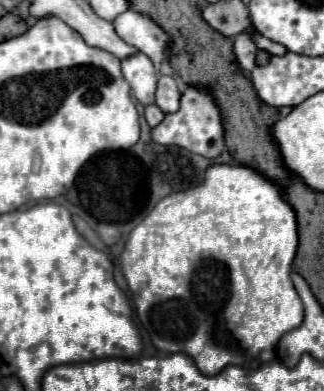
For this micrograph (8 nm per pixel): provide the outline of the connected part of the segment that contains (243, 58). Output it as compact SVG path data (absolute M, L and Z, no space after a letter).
M240 33L240 35L234 37L234 51L236 51L236 57L238 57L238 65L242 67L244 75L248 75L256 65L254 59L256 59L256 51L258 51L250 33Z

